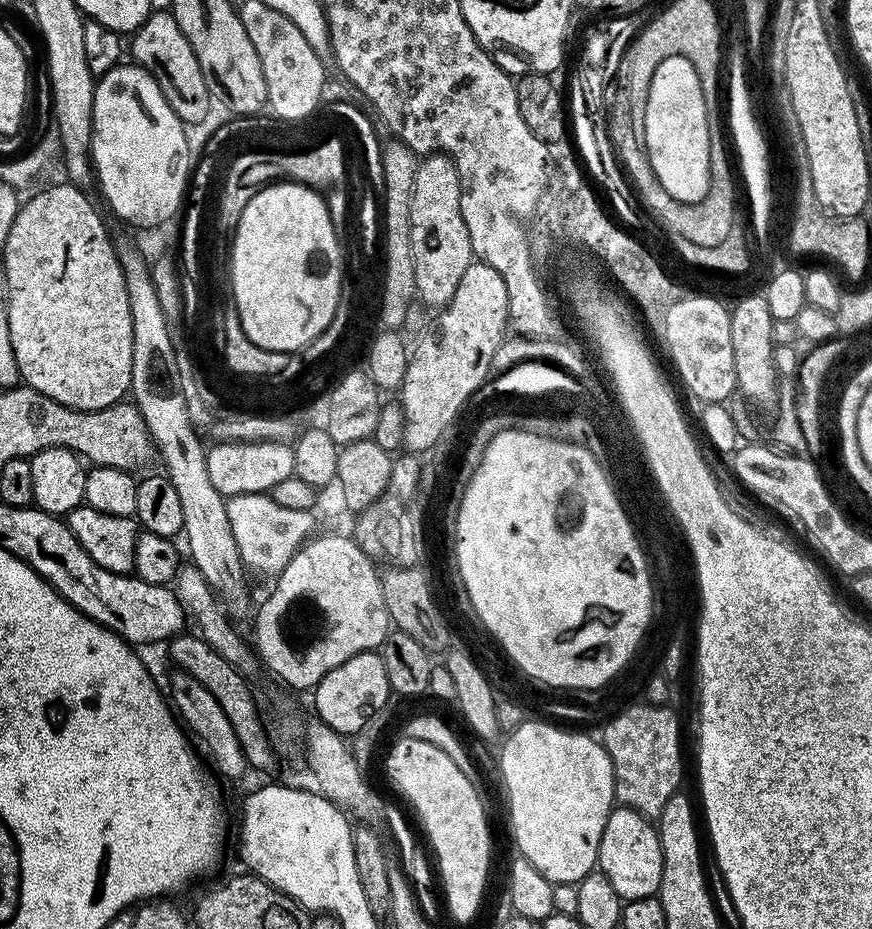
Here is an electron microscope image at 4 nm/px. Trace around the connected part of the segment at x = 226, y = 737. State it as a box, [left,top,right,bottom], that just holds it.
[166,670,249,780]

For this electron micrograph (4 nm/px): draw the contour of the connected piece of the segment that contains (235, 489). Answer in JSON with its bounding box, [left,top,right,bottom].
[206,440,294,498]

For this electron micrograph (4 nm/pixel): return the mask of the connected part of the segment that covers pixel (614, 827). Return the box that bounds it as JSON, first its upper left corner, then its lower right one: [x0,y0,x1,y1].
[596,807,662,901]

